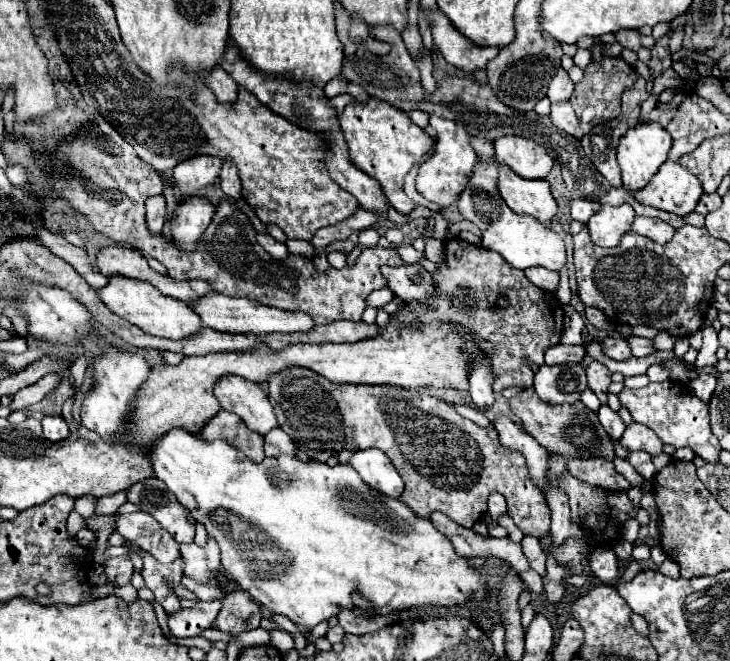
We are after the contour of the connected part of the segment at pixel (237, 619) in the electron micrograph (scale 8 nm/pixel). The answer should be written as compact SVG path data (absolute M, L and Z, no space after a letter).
M231 590L223 600L223 608L215 620L221 632L239 634L243 630L259 628L261 622L261 608L255 600L249 598L243 590Z

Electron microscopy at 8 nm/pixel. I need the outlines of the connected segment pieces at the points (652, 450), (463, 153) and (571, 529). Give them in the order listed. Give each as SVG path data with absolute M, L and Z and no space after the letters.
M637 422L627 426L627 430L619 442L625 450L645 450L651 456L663 452L663 442L657 438L657 434Z
M431 116L429 124L437 130L437 146L435 146L433 156L419 166L417 190L429 202L435 202L441 208L447 208L465 190L465 186L467 186L467 182L469 182L471 174L473 174L475 164L479 162L479 156L475 152L475 148L471 146L471 134L465 130L463 124L455 124L455 122L447 120L447 118L437 118L437 116Z
M553 488L553 492L545 494L547 504L551 508L551 540L553 546L561 546L567 538L571 536L583 536L583 530L573 524L571 520L571 510L569 510L569 500L563 492Z

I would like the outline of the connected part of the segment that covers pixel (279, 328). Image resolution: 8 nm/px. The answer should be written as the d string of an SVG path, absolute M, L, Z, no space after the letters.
M219 292L193 302L191 308L195 308L195 312L201 316L205 326L209 326L213 330L219 330L219 332L231 332L231 334L265 336L265 334L273 334L273 332L281 332L281 334L311 332L315 328L313 318L305 312L287 312L287 310L263 306L263 304L259 304L255 300L249 300L249 298L229 298L229 296L219 294Z

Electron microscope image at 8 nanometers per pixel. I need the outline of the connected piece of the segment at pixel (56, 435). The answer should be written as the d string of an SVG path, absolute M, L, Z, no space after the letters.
M45 416L41 424L43 424L43 436L49 442L61 442L69 436L67 422L61 416Z

